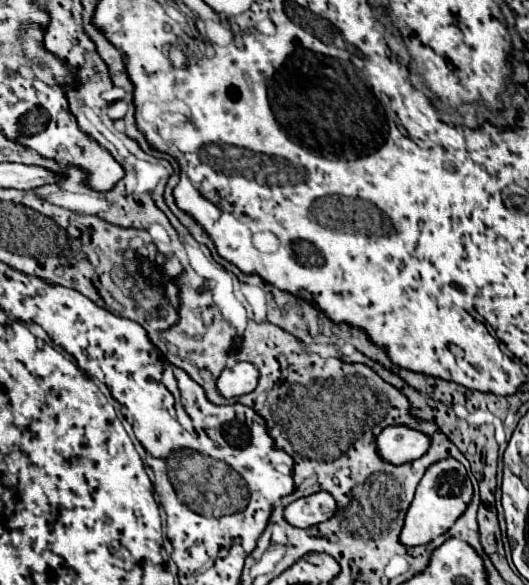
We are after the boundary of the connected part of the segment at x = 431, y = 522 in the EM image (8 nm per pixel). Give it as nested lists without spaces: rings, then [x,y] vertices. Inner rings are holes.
[[[445,458],[429,466],[417,486],[415,500],[409,506],[409,512],[405,516],[405,526],[401,530],[401,542],[405,546],[421,546],[445,534],[453,526],[453,522],[467,510],[467,506],[471,504],[471,498],[473,498],[473,484],[467,476],[465,466],[459,460]]]

